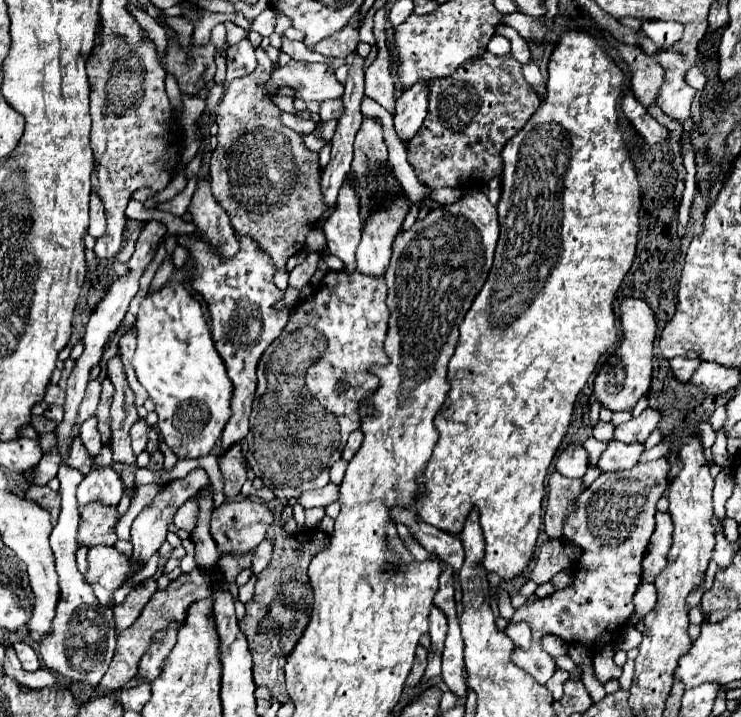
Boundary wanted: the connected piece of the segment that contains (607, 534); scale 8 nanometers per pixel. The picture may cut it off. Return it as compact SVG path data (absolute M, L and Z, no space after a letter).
M656 459L628 471L604 473L584 489L564 519L564 539L580 549L574 583L550 597L522 605L512 621L528 621L532 615L534 631L554 631L564 641L578 641L592 651L602 647L604 639L612 639L634 613L632 597L642 583L642 559L654 531L656 501L668 487L668 471L668 461Z

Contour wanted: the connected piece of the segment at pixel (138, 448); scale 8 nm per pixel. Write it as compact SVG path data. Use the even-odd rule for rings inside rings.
M138 419L138 421L132 425L130 437L132 437L132 451L134 451L134 455L140 455L140 453L146 449L148 431L150 431L150 425L146 423L146 419Z

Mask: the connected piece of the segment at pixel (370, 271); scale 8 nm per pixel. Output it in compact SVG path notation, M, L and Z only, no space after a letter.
M400 201L392 209L378 207L374 217L368 217L362 229L362 241L356 249L358 271L370 277L382 277L388 269L392 241L402 227L402 221L410 209L410 201Z

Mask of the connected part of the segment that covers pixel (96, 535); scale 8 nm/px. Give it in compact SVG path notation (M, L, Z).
M102 501L88 503L82 507L78 545L114 545L118 541L114 531L118 521L120 515L114 505L104 505Z

